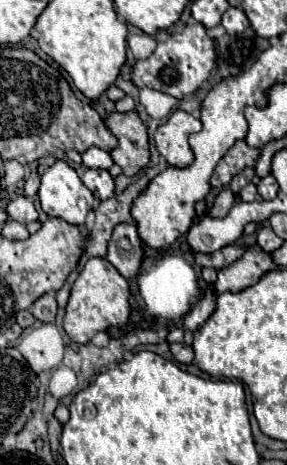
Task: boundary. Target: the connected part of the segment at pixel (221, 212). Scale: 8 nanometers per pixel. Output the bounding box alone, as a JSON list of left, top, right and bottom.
[210,187,236,217]

